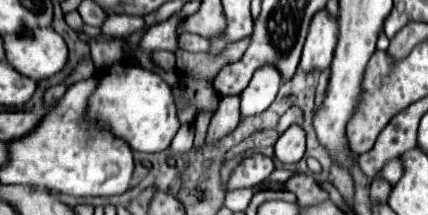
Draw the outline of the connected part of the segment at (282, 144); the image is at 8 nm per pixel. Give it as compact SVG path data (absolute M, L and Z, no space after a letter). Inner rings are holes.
M301 126L285 130L275 144L275 158L283 164L297 164L305 154L305 132Z

